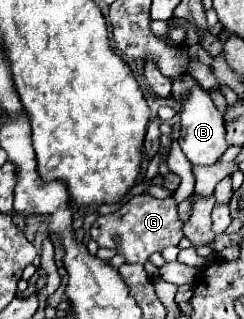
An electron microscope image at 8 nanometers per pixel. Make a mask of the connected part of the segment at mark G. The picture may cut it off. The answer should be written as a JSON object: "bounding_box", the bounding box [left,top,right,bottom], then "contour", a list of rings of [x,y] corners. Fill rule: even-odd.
{"bounding_box":[90,194,182,264],"contour":[[[140,194],[130,198],[120,210],[98,216],[90,228],[90,236],[98,242],[98,248],[110,248],[124,256],[126,264],[144,264],[154,252],[162,252],[168,246],[178,246],[182,238],[182,222],[178,218],[174,198],[160,200],[150,194]]]}

